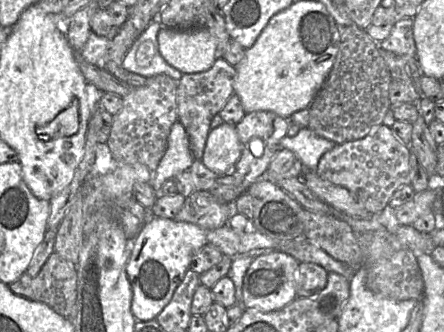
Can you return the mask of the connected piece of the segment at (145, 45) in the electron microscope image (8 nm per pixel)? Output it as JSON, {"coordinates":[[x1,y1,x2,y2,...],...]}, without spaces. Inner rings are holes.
{"coordinates":[[157,17,157,21,152,21,128,49,121,61,122,67,146,78,166,74,180,80,184,74,171,66,160,54,158,33,161,29,162,25]]}

